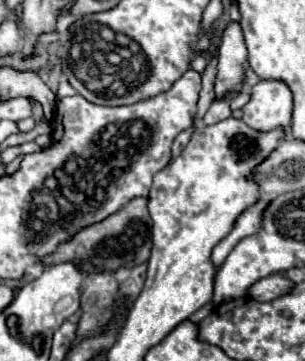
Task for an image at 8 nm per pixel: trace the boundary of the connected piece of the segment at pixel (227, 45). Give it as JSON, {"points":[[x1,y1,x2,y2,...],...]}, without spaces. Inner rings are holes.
{"points":[[230,20,222,32,218,74,216,74,216,96,220,98,226,90,240,90,246,64,246,46,242,28,238,22]]}

